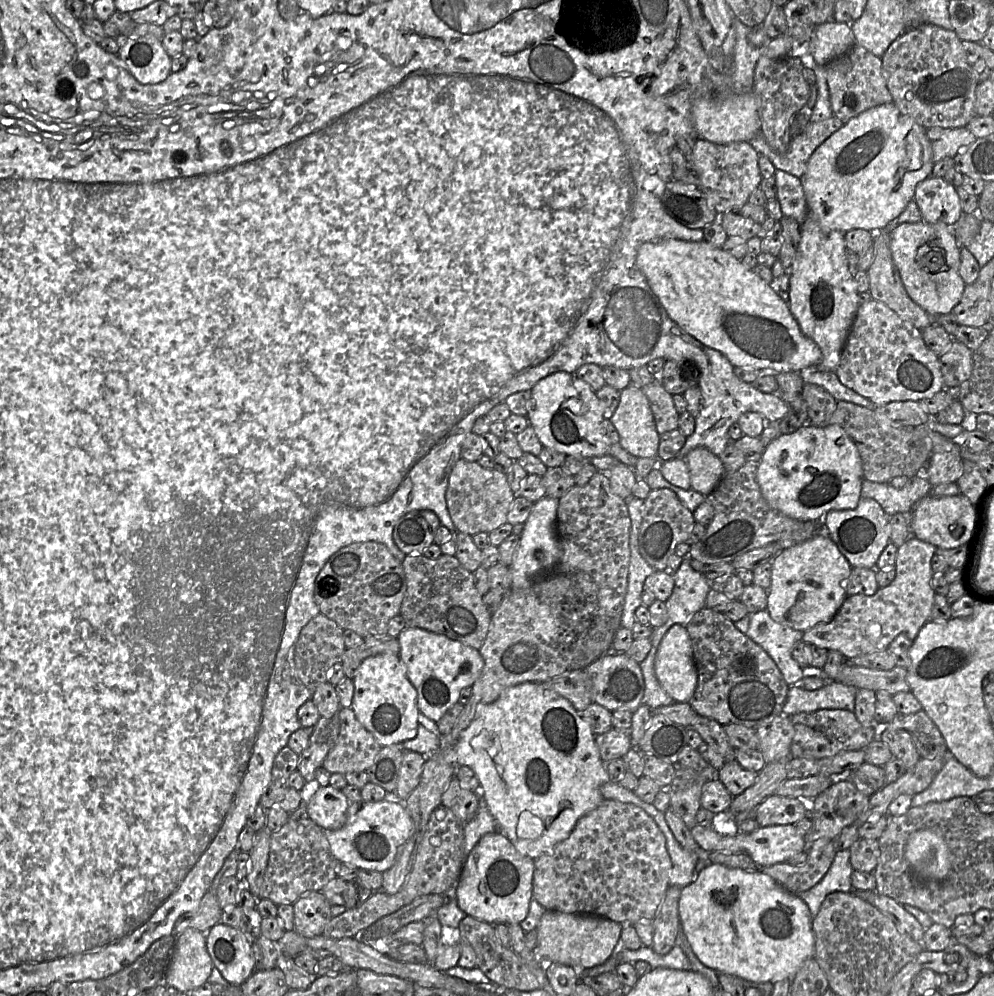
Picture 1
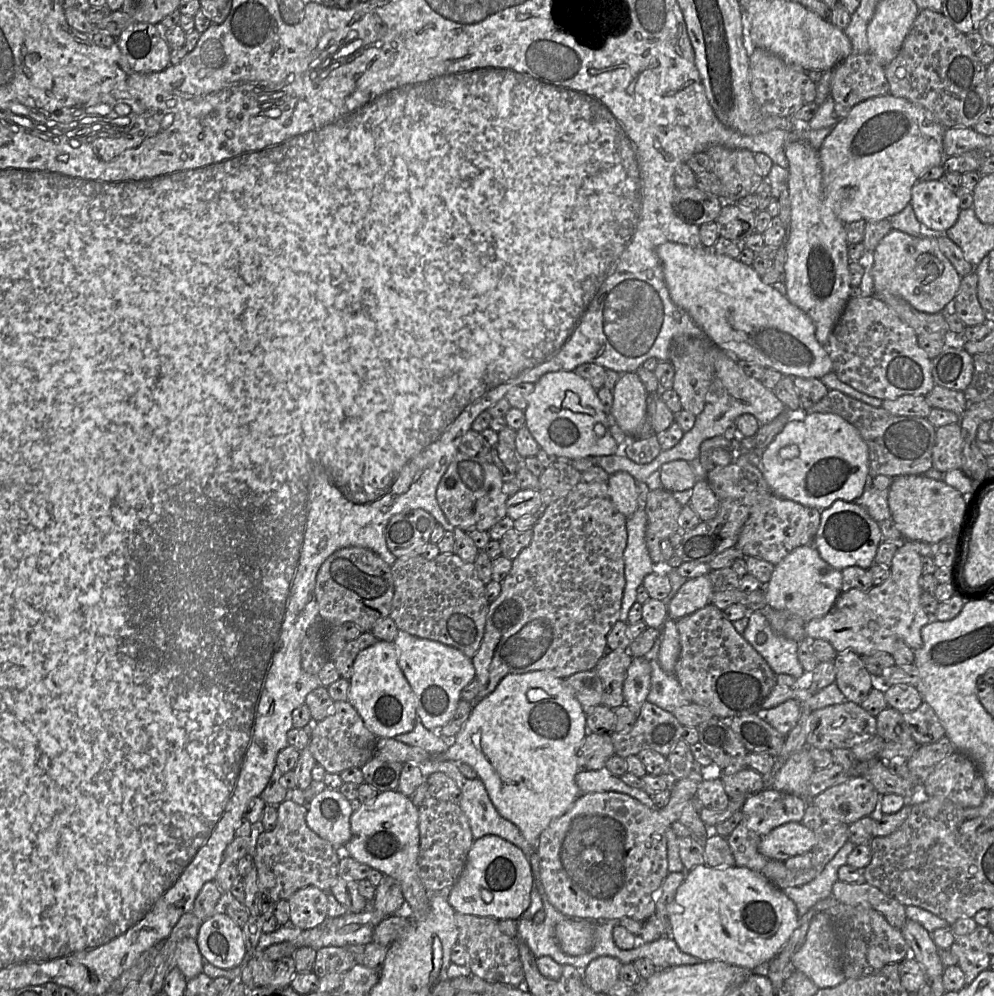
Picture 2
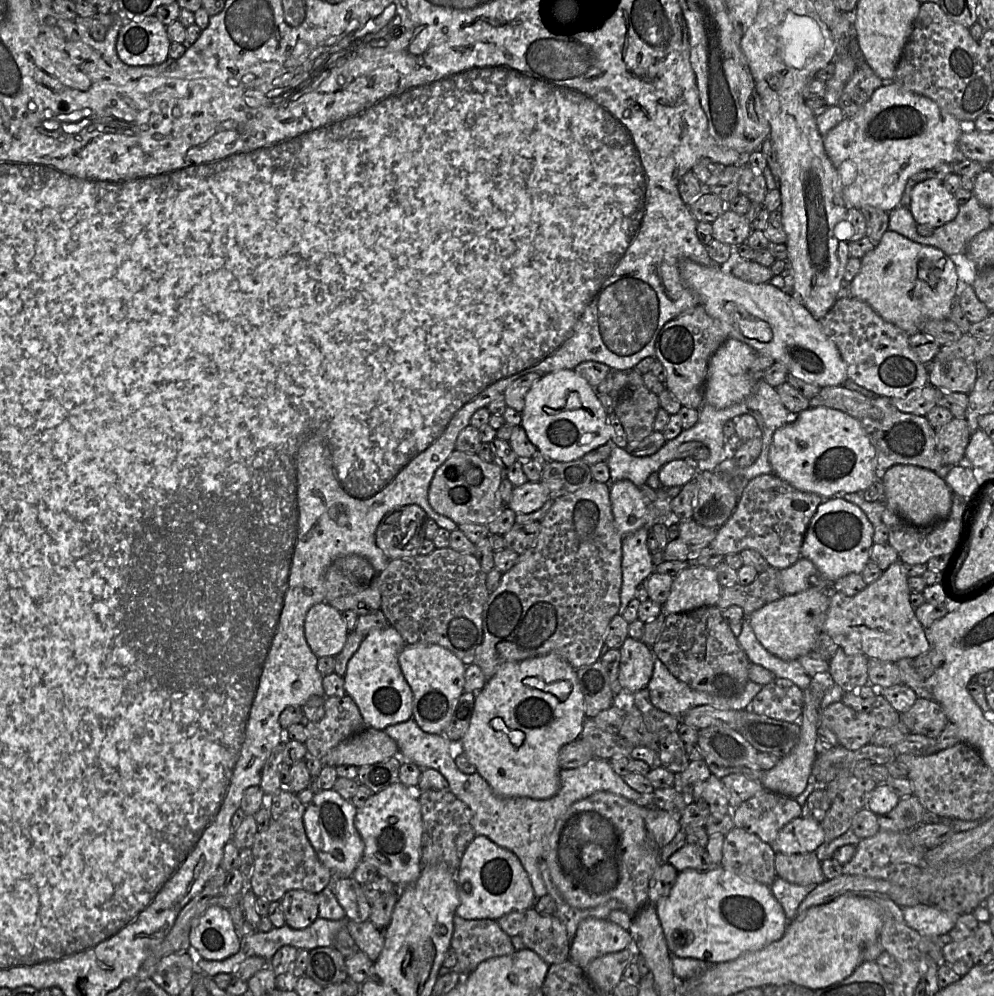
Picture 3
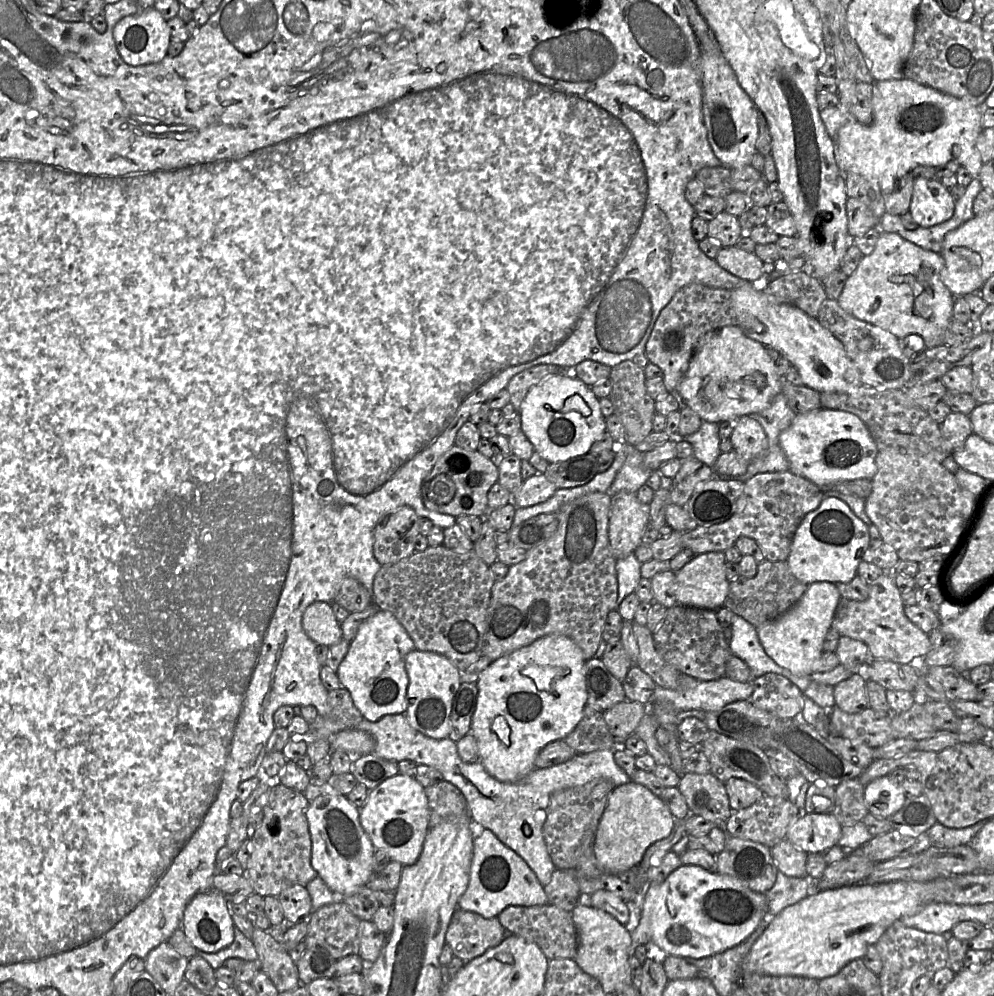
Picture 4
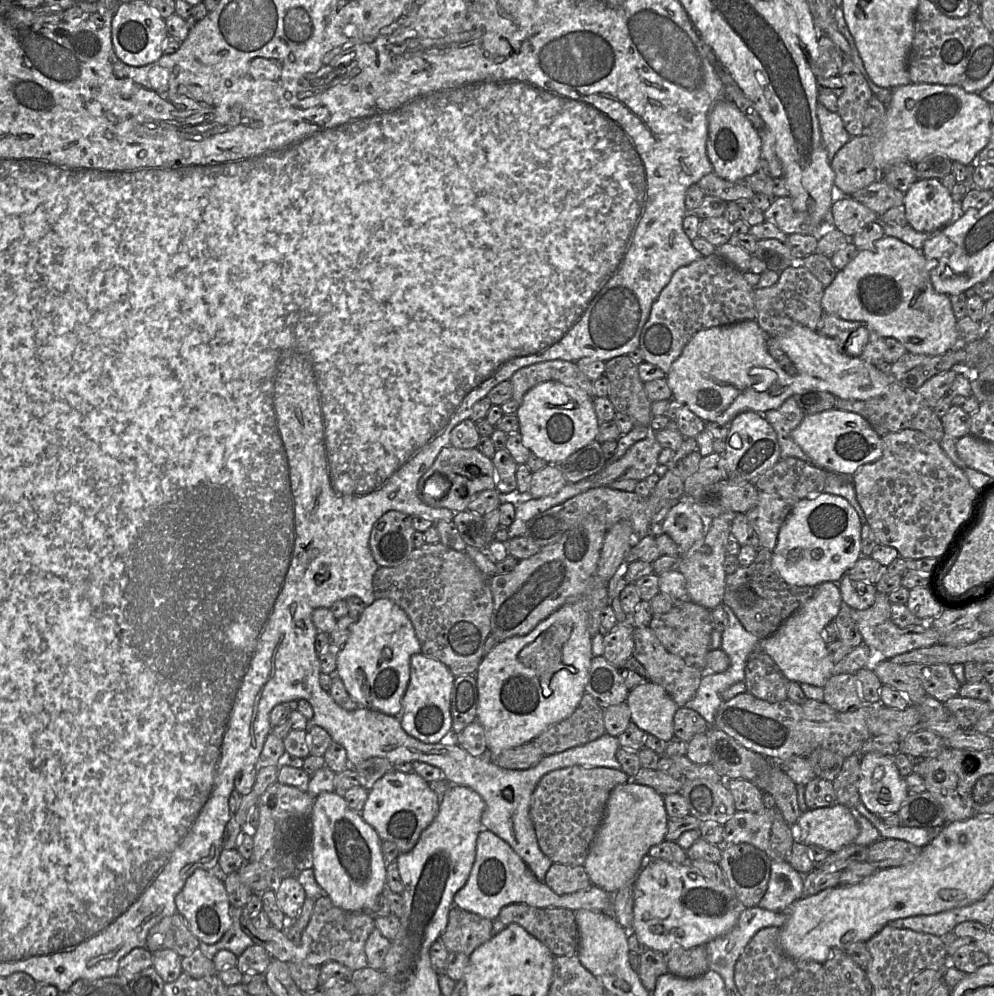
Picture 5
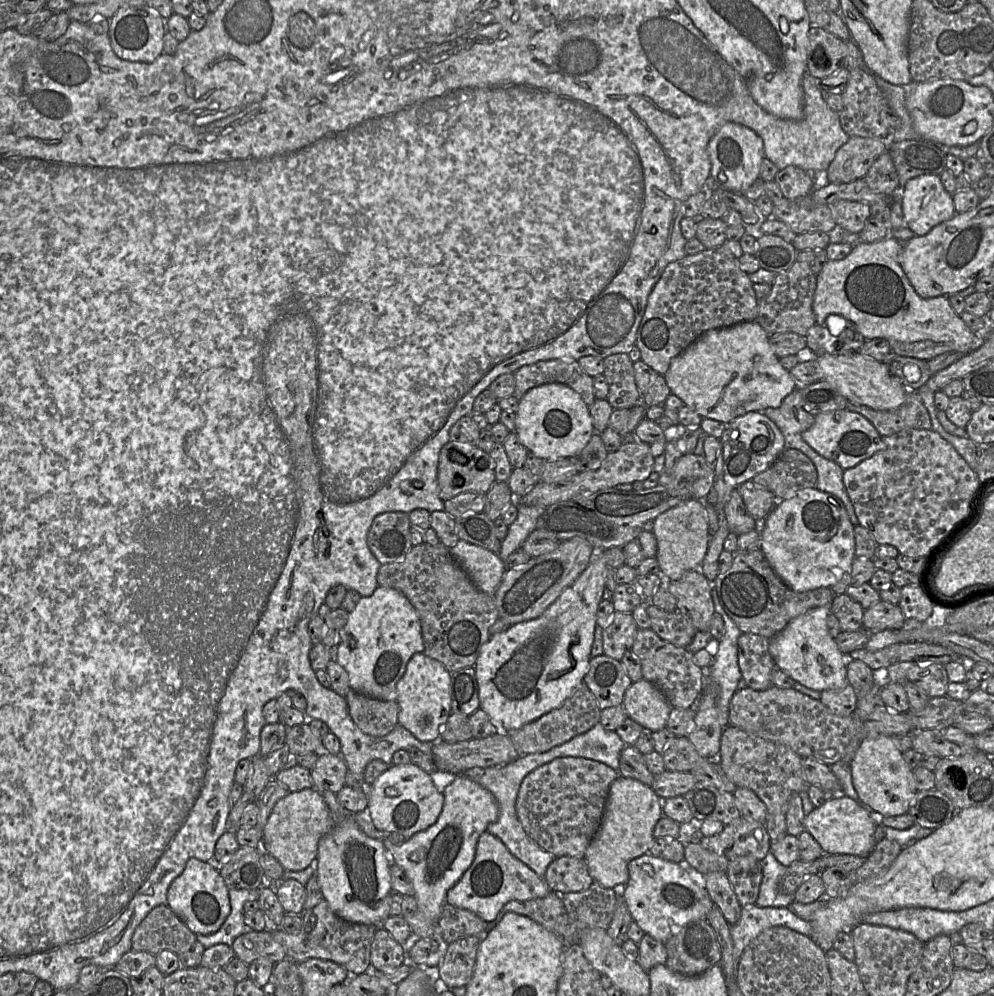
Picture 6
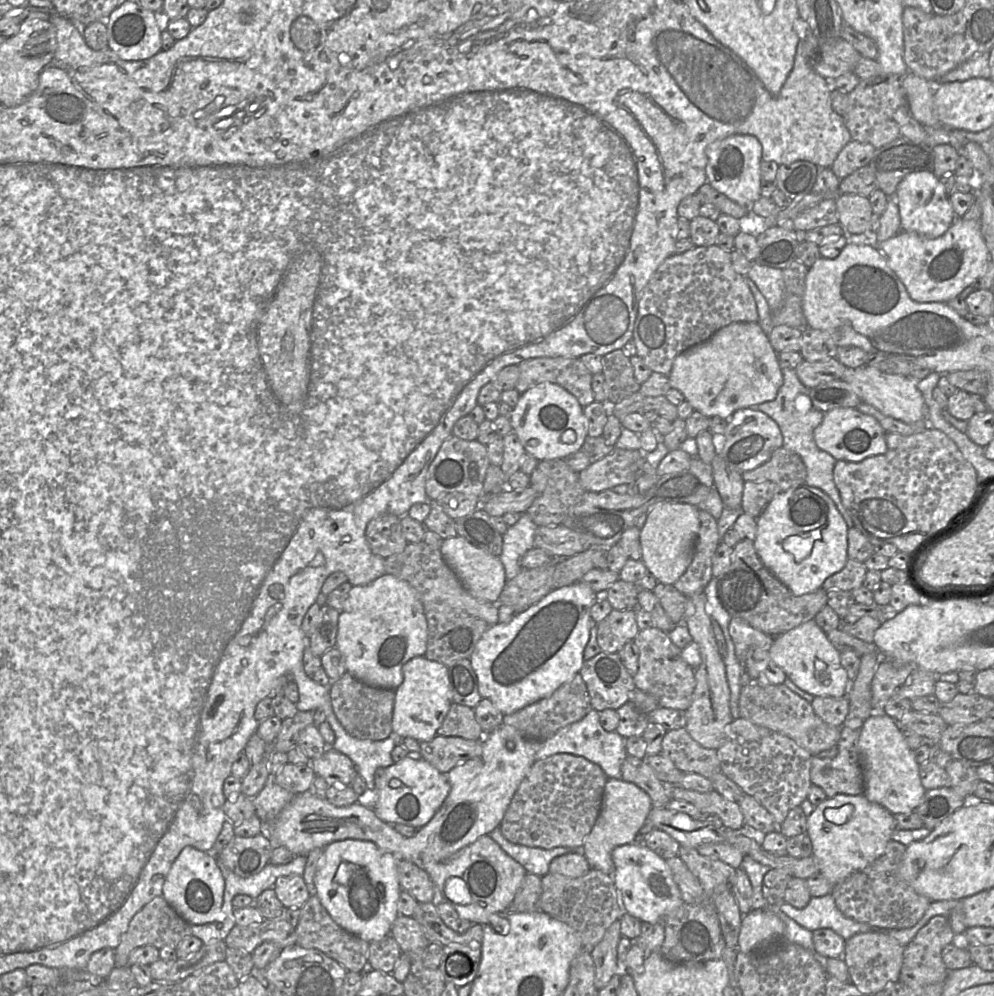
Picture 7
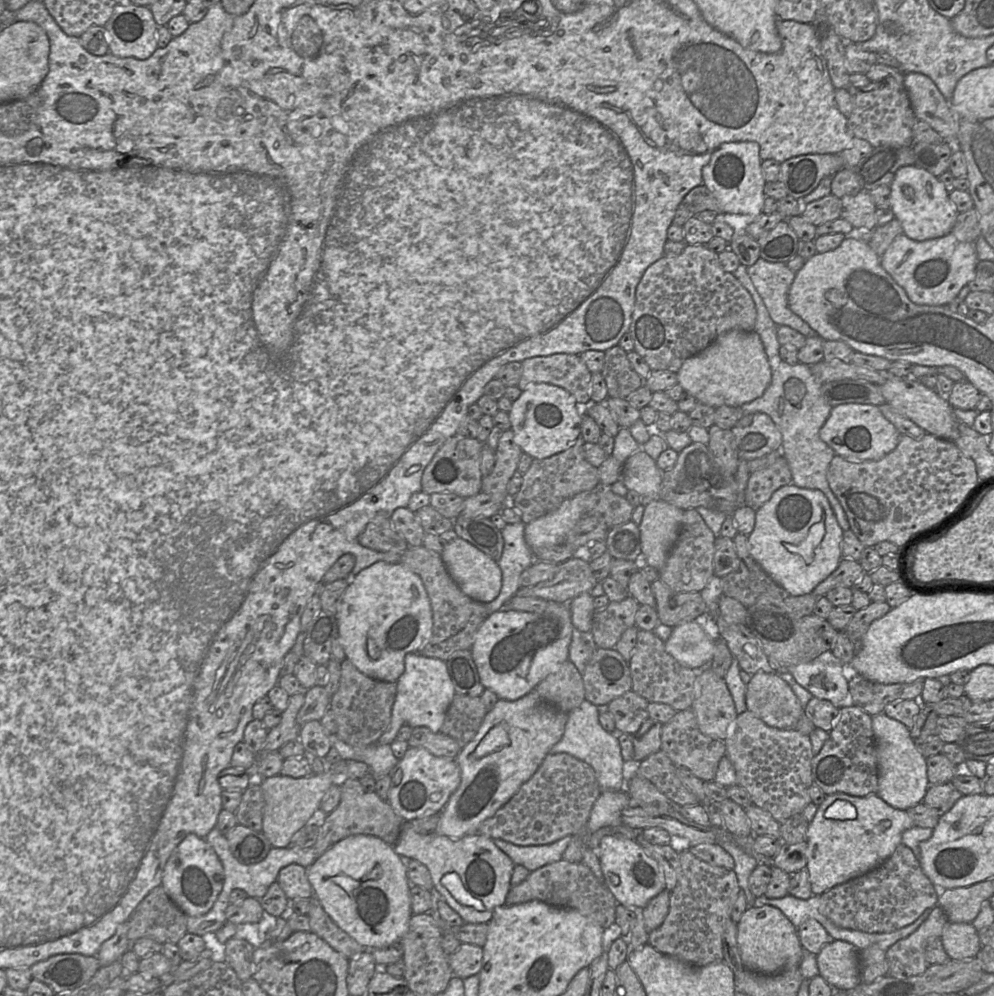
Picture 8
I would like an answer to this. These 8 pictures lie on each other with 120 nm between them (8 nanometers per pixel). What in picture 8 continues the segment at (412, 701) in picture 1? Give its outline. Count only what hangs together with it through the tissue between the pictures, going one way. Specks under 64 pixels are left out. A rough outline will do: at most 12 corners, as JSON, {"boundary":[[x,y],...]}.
{"boundary":[[378,561],[335,617],[346,658],[397,683],[432,637],[424,584]]}

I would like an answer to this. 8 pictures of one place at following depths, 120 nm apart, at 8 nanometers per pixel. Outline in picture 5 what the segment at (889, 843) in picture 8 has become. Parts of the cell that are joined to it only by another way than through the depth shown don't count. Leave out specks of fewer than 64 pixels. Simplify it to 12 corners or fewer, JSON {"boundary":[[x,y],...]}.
{"boundary":[[839,803],[803,812],[795,830],[831,853],[860,831]]}

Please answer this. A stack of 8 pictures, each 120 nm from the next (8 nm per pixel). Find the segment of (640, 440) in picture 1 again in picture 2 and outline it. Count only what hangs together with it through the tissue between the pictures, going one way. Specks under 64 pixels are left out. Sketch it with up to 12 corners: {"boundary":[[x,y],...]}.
{"boundary":[[636,372],[621,374],[608,415],[628,438],[646,418],[648,392]]}

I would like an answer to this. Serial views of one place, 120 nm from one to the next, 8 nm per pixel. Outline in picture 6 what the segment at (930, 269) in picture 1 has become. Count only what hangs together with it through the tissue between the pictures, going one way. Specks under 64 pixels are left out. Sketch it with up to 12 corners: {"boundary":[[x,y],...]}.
{"boundary":[[857,241],[816,275],[831,314],[925,361],[968,354],[975,333],[947,297],[924,299],[902,242]]}

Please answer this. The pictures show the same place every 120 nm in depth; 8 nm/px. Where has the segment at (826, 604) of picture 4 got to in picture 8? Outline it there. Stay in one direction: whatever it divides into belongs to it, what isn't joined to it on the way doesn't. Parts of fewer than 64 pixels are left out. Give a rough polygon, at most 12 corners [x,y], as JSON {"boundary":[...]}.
{"boundary":[[832,651],[788,671],[814,697],[838,708],[850,672]]}

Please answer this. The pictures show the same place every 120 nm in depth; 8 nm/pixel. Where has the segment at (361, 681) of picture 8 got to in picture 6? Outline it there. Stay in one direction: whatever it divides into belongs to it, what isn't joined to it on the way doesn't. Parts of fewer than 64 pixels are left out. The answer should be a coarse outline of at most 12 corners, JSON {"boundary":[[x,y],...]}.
{"boundary":[[351,690],[349,714],[365,734],[382,737],[398,724],[397,701]]}

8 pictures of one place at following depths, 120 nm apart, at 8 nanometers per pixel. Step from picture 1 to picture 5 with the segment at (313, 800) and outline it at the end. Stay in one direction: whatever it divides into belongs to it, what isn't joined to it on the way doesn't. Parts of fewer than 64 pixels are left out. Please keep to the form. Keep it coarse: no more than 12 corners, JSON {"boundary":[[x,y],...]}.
{"boundary":[[336,792],[315,797],[312,869],[344,910],[386,888],[376,831]]}

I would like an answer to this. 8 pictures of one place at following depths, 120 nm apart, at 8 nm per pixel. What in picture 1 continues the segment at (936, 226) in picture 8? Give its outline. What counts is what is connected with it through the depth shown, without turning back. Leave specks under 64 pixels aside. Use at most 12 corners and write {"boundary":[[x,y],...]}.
{"boundary":[[943,177],[919,182],[914,201],[923,221],[953,227],[963,212]]}

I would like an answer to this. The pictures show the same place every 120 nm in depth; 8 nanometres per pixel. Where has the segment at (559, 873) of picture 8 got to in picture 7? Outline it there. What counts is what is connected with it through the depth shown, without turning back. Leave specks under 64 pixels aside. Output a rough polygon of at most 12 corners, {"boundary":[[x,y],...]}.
{"boundary":[[541,877],[539,910],[590,953],[623,914],[613,877]]}

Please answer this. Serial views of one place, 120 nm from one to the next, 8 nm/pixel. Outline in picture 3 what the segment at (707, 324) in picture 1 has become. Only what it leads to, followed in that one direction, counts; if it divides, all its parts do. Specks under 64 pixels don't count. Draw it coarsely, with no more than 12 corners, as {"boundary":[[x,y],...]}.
{"boundary":[[682,260],[728,337],[820,388],[848,380],[792,293]]}

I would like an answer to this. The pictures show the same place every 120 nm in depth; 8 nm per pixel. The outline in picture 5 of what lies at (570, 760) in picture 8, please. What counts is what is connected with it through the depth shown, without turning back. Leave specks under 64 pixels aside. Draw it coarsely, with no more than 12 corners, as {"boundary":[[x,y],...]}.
{"boundary":[[621,769],[545,774],[531,798],[540,849],[583,865]]}

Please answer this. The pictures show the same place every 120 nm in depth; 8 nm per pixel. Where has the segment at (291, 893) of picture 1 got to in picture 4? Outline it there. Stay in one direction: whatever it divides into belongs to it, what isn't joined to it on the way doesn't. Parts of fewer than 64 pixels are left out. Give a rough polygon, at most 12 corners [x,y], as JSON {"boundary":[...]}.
{"boundary":[[272,782],[249,831],[254,893],[306,886],[312,841],[297,790]]}

